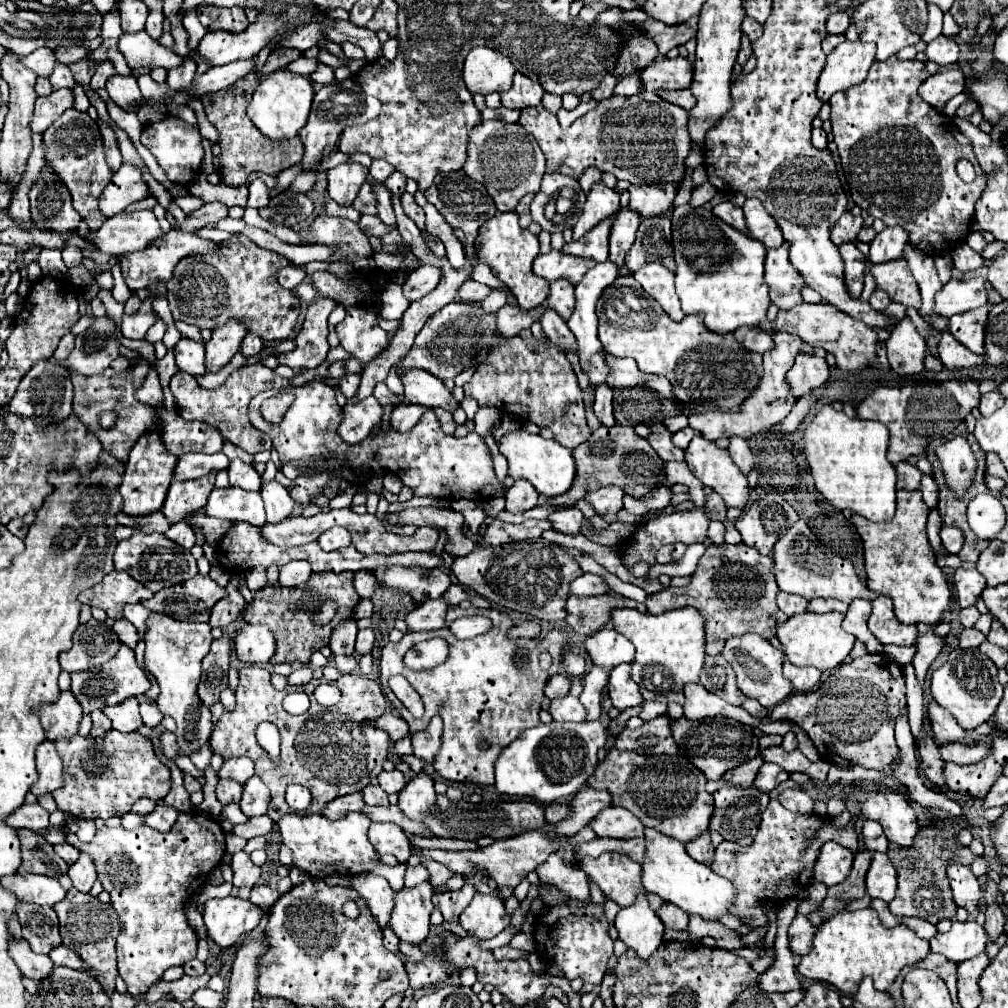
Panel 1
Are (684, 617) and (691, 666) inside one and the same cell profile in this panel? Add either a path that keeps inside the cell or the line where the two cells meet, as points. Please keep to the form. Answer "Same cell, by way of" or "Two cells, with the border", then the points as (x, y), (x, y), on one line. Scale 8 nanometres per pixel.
Same cell, by way of (696, 641)

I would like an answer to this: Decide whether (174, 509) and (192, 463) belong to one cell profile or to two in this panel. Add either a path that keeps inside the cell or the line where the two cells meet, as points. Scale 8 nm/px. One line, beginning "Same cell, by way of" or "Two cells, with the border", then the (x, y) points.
Two cells, with the border (174, 479), (180, 479), (180, 481), (185, 481), (186, 479), (200, 478), (201, 476), (208, 474), (209, 472), (216, 471)

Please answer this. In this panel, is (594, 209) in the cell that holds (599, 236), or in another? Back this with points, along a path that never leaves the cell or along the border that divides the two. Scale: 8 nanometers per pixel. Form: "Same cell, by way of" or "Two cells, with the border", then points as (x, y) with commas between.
Two cells, with the border (573, 241), (580, 240), (585, 234), (589, 233), (589, 230), (595, 228), (597, 224), (612, 217)

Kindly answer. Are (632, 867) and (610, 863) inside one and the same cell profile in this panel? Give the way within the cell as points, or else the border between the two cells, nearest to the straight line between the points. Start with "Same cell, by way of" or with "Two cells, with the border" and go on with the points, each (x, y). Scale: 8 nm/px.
Same cell, by way of (624, 875)

